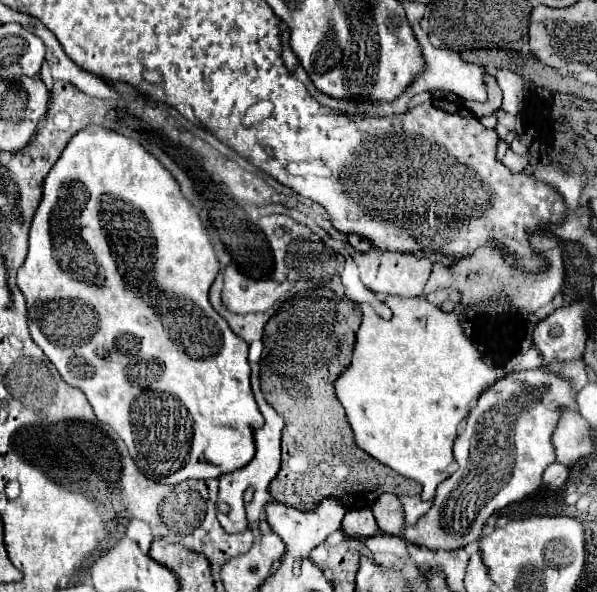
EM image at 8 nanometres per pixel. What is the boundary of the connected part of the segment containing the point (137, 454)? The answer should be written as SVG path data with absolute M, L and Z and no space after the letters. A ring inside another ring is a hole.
M88 126L70 140L60 160L54 164L44 180L44 198L34 214L30 228L28 258L20 266L16 282L26 296L32 340L42 348L42 352L56 366L60 376L70 386L76 386L86 394L96 418L104 424L110 424L120 434L138 468L156 482L178 484L190 478L218 478L222 474L242 468L254 456L252 428L264 424L250 388L248 344L230 330L228 322L208 302L208 290L218 274L218 268L220 266L216 254L208 242L196 208L188 200L184 200L172 174L136 140L130 140L104 126Z

